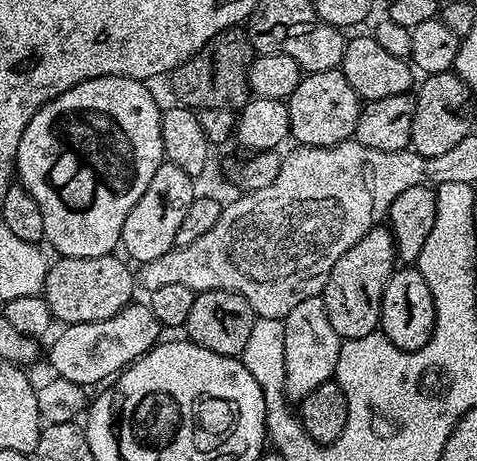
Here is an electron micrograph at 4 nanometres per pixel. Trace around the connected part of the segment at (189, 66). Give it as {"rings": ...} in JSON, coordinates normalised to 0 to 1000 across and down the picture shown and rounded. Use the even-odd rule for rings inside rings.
{"rings":[[[482,59],[476,67],[455,72],[396,132],[388,132],[358,156],[354,178],[367,195],[377,226],[403,236],[480,236],[499,243],[528,213],[526,187],[518,169],[526,137],[535,130],[537,108],[526,100],[526,82],[516,65]]]}

